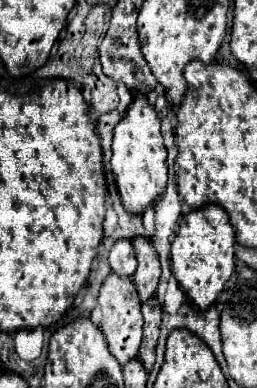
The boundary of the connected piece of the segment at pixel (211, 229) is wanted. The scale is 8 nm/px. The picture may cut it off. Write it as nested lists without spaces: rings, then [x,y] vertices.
[[[204,205],[182,217],[176,239],[172,241],[172,273],[176,275],[186,295],[200,309],[208,309],[224,289],[224,283],[230,279],[236,267],[234,241],[236,233],[230,225],[228,213],[220,209],[220,205]]]

